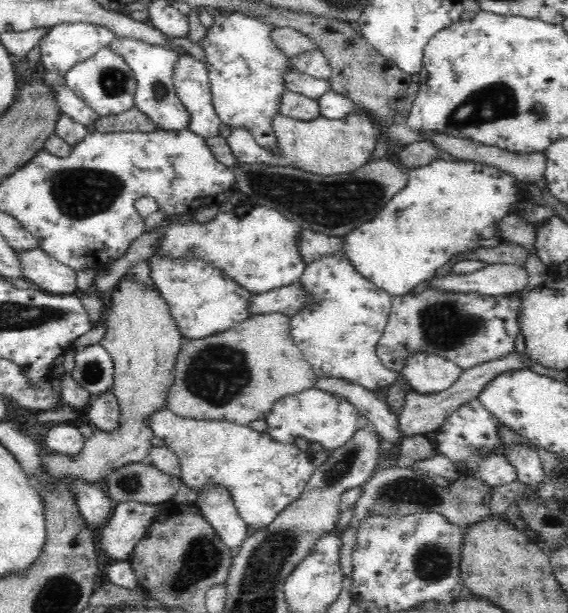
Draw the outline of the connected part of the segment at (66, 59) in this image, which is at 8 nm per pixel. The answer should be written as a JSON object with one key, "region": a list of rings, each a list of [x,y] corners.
{"region":[[[86,21],[80,23],[60,23],[48,28],[38,41],[39,61],[45,76],[64,79],[65,73],[76,64],[90,59],[96,52],[109,45],[115,33],[104,27]]]}

